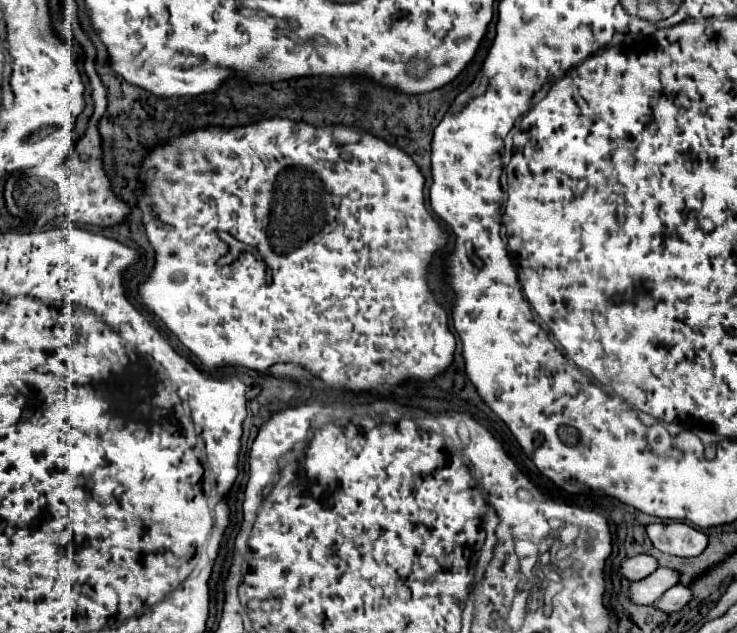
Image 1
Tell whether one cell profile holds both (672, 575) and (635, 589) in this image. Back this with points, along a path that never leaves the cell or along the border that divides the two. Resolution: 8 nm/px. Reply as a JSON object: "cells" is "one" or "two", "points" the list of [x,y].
{"cells":"one","points":[[653,589]]}

